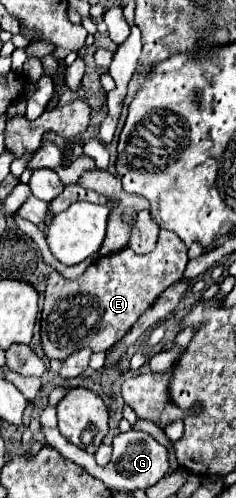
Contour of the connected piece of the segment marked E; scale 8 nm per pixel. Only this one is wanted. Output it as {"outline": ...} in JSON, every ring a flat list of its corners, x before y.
{"outline":[[161,229,157,247,147,255,137,255,129,247,111,255,103,255,93,261,87,271,79,279,65,279,61,273,53,271,47,279,45,289,45,303,41,311,41,345,43,353,49,359,63,361,71,353,89,347,91,351,109,351,141,317,141,313,153,305,153,301,173,283,177,283,188,264,188,249,179,241,179,237,172,231]]}

